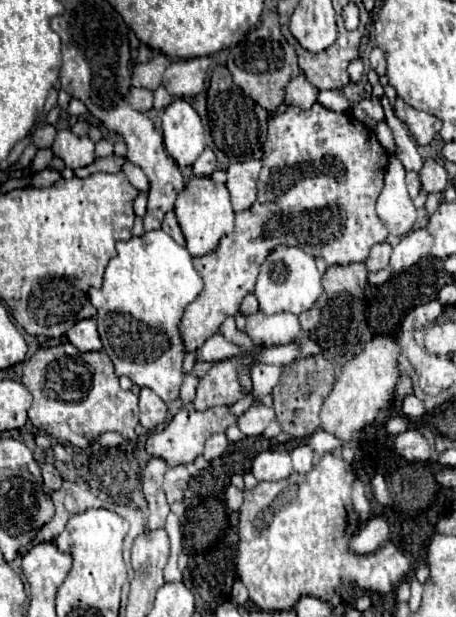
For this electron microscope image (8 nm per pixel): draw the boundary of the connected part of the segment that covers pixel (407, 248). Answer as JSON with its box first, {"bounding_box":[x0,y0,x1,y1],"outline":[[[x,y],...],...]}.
{"bounding_box":[369,230,433,286],"outline":[[[413,230],[409,236],[403,236],[401,242],[393,248],[389,268],[383,270],[383,272],[379,272],[379,274],[371,274],[369,276],[369,284],[381,286],[393,274],[399,274],[399,272],[407,270],[409,266],[413,266],[415,262],[419,262],[423,256],[429,254],[431,244],[433,244],[433,240],[431,240],[431,236],[429,236],[427,230]]]}

